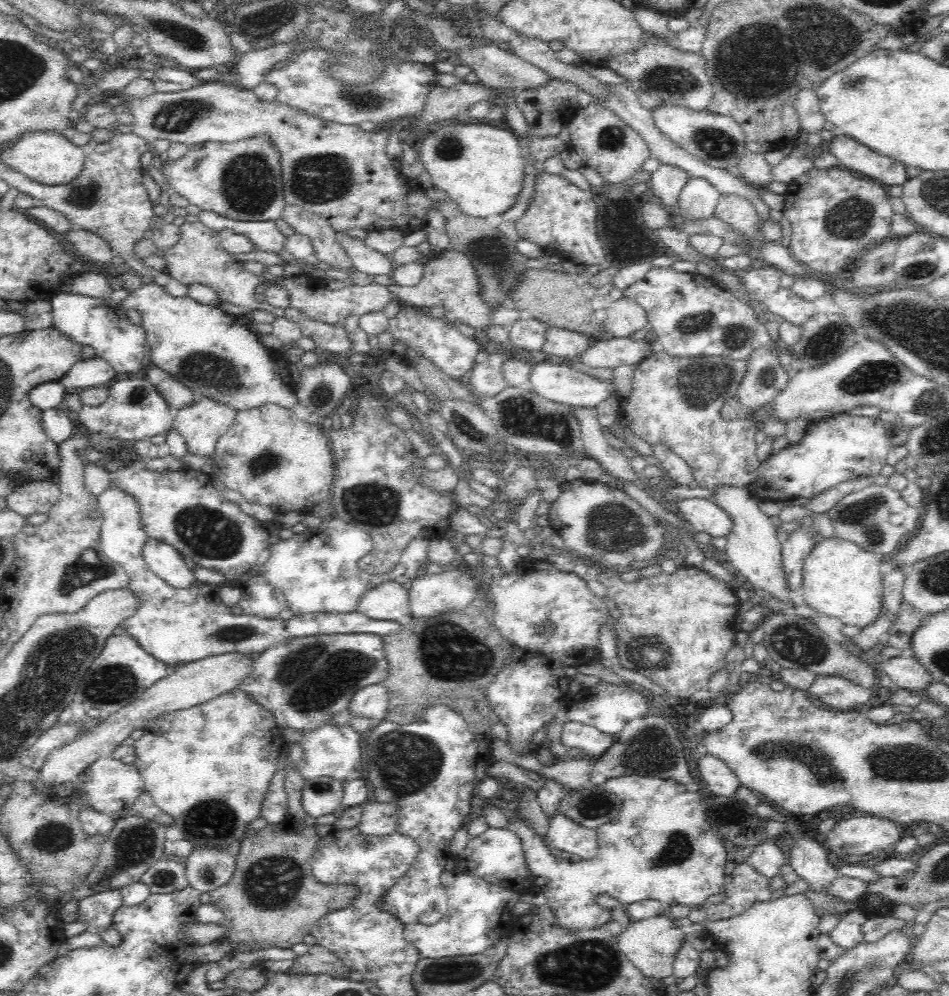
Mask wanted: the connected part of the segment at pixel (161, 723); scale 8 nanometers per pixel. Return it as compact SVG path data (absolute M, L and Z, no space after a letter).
M235 689L198 706L164 714L146 726L144 736L133 745L134 765L142 774L145 791L150 793L153 803L171 818L171 824L182 832L182 838L193 848L237 848L250 830L250 824L262 816L260 810L264 798L278 770L279 757L272 751L274 726L270 711Z

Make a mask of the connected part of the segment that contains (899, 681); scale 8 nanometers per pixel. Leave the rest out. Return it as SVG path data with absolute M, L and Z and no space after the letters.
M897 655L881 658L880 674L886 674L893 680L894 688L909 689L920 693L931 683L931 676L914 656Z

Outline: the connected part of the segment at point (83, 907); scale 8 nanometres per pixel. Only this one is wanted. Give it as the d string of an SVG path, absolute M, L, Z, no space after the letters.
M120 890L94 894L78 902L76 922L81 922L88 933L100 935L113 927L113 919L123 906Z

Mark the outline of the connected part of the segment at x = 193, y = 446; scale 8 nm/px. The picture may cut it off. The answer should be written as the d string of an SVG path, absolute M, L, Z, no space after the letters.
M199 397L193 406L174 415L172 427L184 438L187 454L210 459L220 438L234 425L237 412L213 399Z

